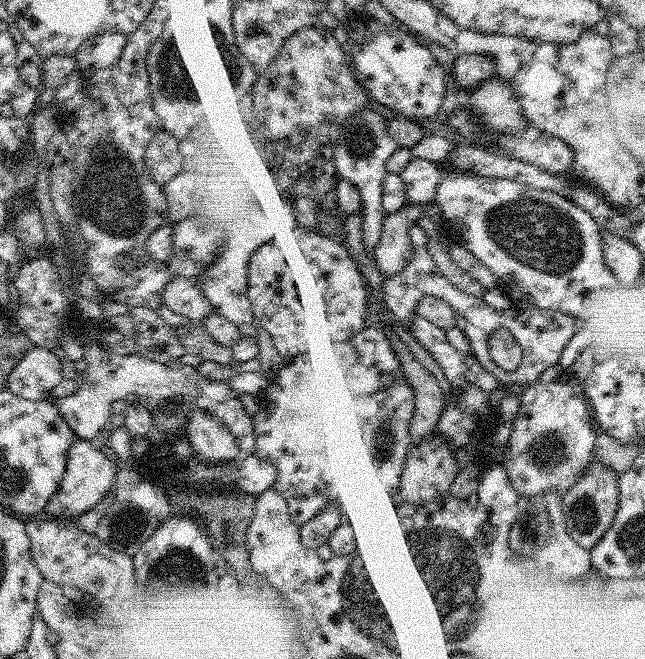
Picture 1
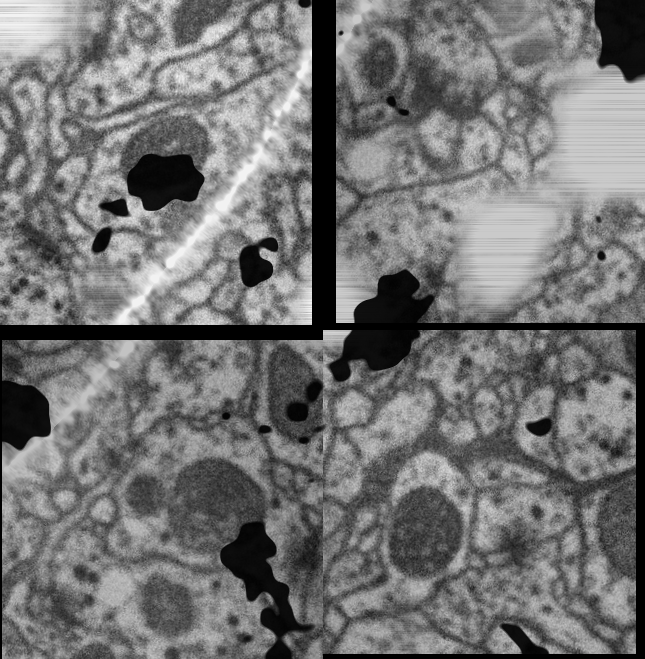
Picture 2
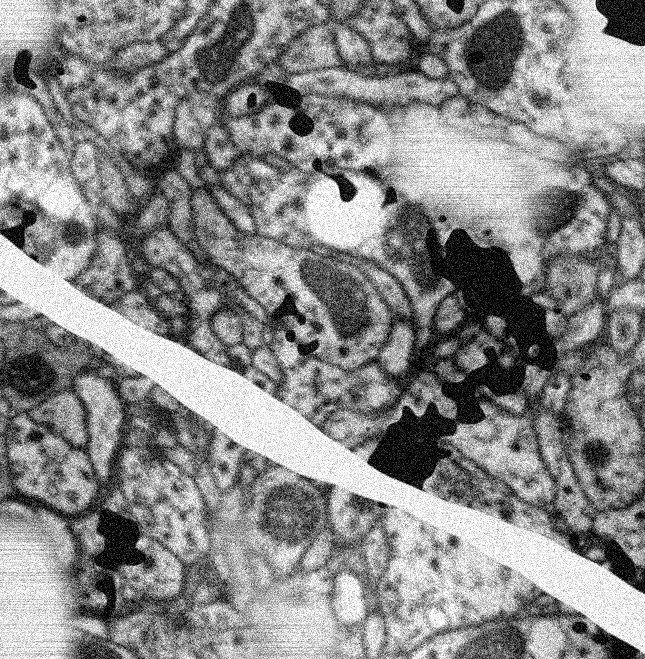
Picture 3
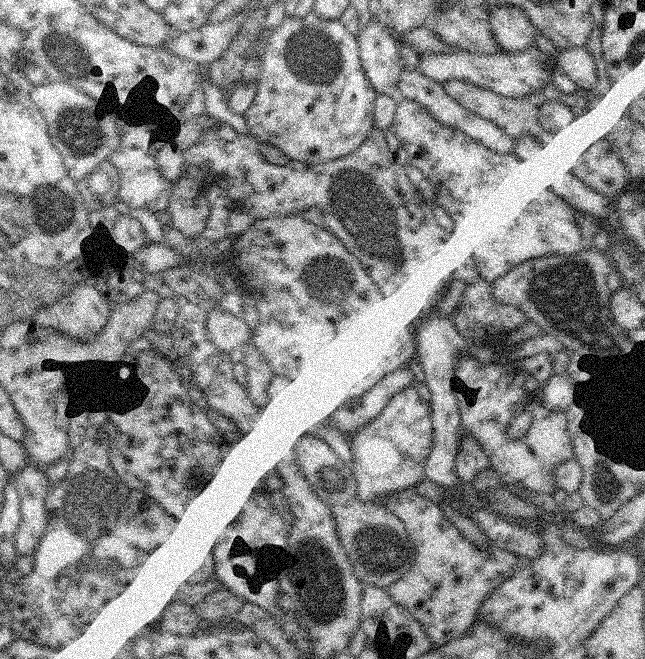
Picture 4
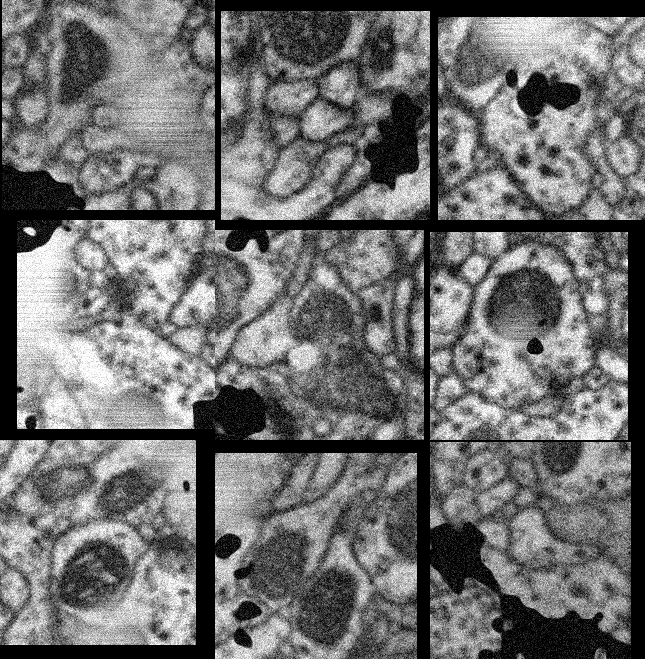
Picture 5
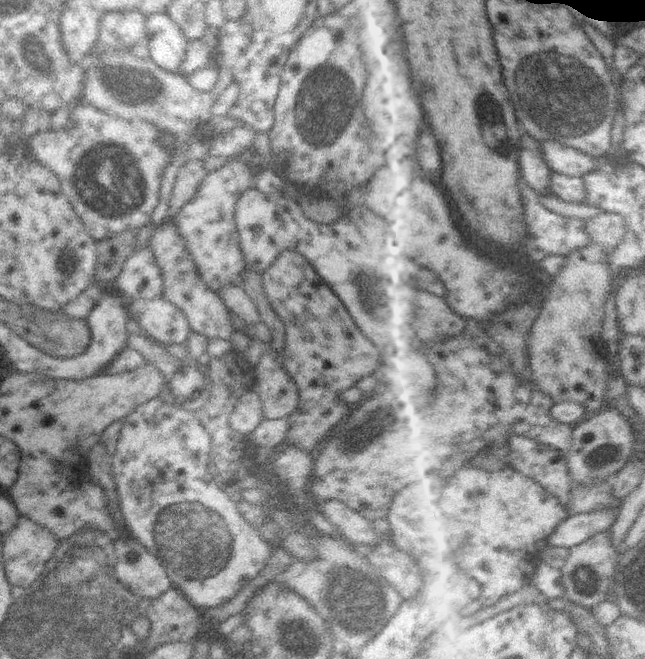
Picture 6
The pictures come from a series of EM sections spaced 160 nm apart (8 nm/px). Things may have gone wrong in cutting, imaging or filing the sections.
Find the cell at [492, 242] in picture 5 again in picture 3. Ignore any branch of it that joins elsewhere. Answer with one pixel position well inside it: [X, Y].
[351, 47]

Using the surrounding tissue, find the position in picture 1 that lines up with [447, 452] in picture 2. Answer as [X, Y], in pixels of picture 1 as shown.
[174, 497]

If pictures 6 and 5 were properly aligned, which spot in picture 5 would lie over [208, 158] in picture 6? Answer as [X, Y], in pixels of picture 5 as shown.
[1, 547]

